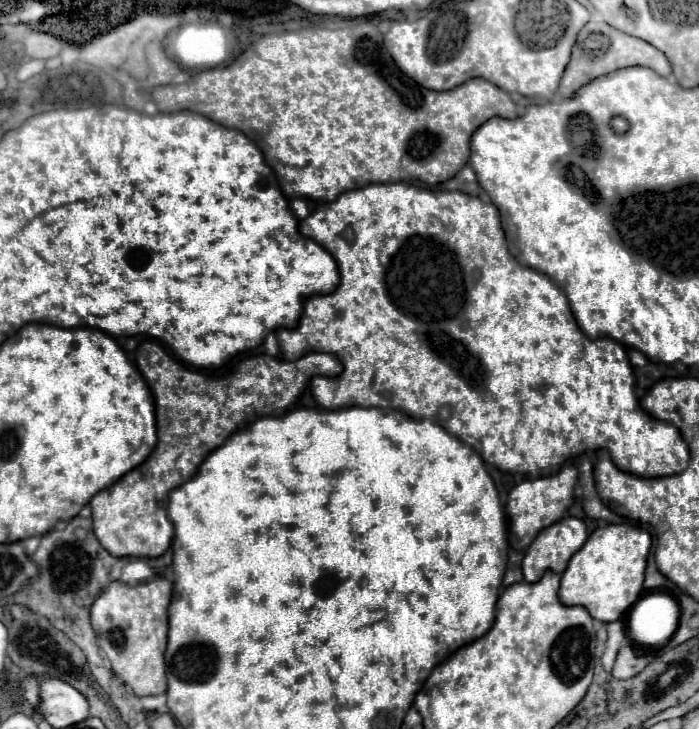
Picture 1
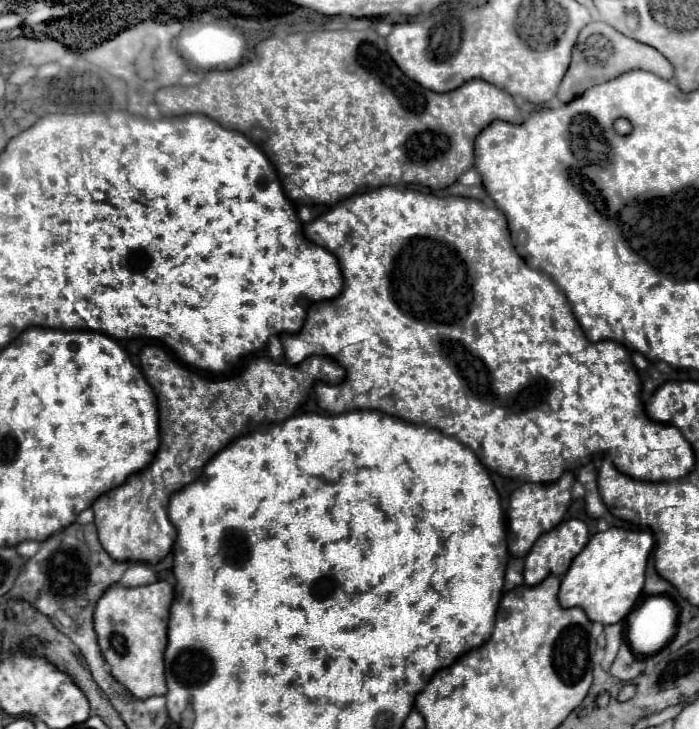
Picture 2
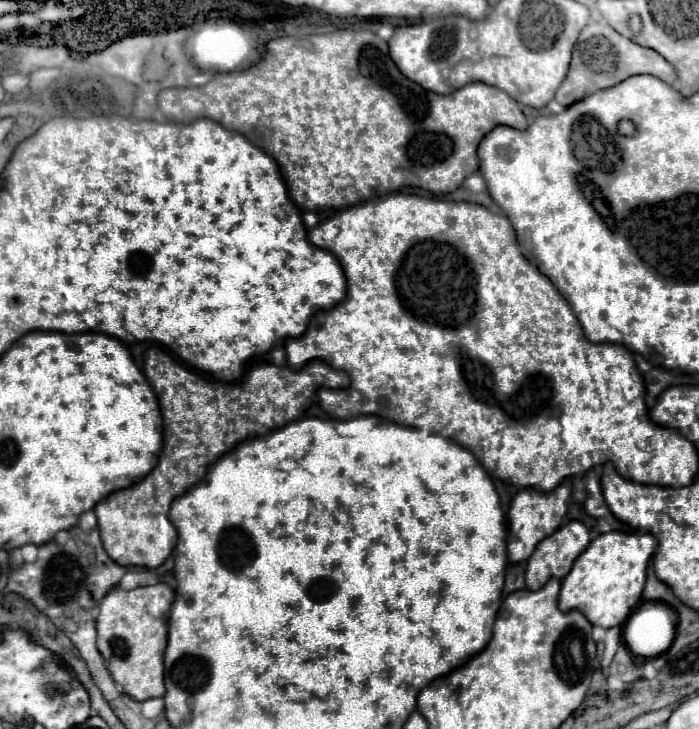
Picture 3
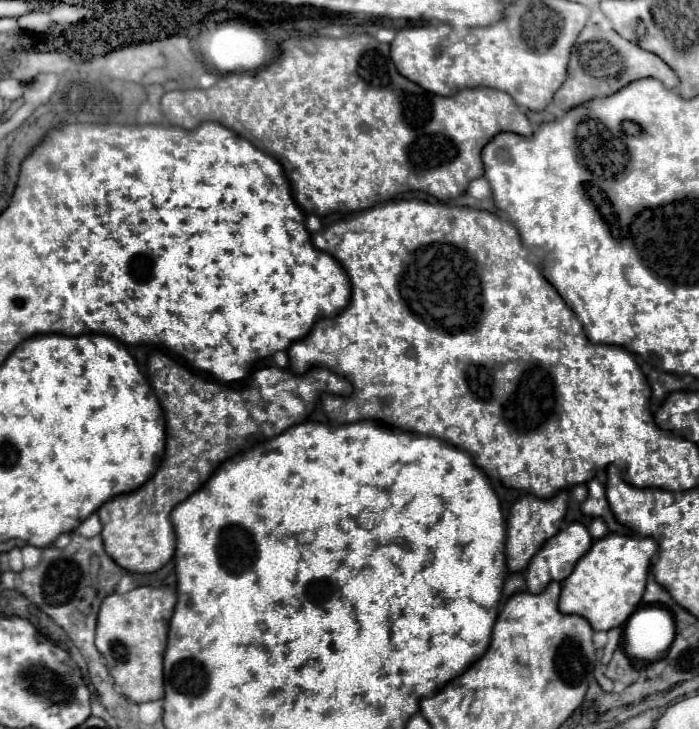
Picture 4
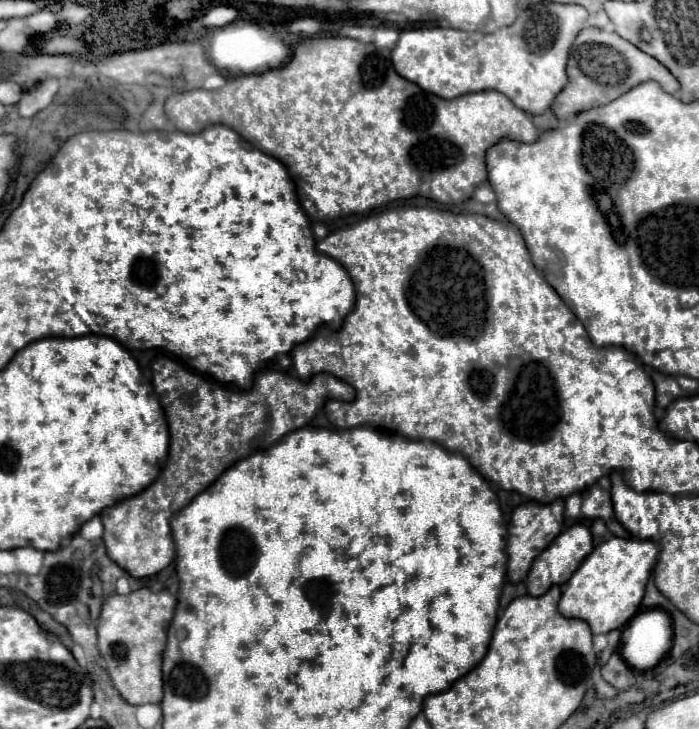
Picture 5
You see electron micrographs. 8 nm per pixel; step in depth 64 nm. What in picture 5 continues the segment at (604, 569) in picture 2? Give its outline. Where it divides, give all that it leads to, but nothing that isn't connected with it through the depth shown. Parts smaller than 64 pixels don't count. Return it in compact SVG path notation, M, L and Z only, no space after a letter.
M612 536L582 560L572 578L564 584L558 610L562 616L586 620L594 634L606 634L622 628L640 608L650 570L656 562L658 546L652 540Z

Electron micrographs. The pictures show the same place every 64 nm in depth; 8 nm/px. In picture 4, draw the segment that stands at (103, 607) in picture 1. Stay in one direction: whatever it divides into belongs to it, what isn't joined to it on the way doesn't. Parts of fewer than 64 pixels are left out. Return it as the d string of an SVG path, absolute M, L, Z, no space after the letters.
M138 586L126 594L112 592L104 598L98 624L96 624L96 648L104 656L106 666L120 692L132 702L150 702L164 696L162 656L166 650L168 620L176 606L176 592L168 586Z

